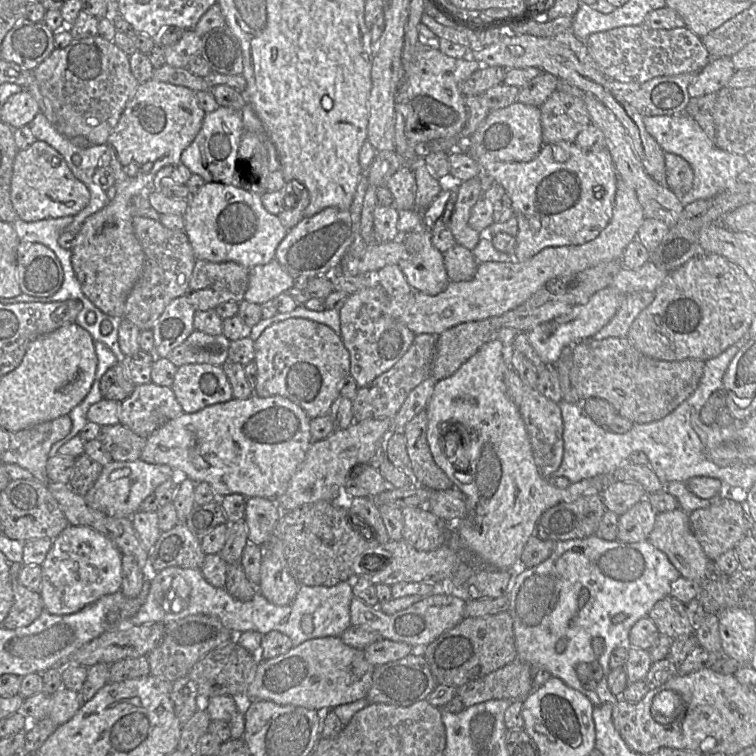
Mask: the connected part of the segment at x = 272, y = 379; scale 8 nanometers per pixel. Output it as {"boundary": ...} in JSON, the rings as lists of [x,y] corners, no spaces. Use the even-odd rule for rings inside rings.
{"boundary":[[[290,318],[281,322],[277,322],[267,327],[254,341],[254,363],[257,366],[256,384],[253,389],[253,394],[266,398],[274,395],[285,397],[298,405],[310,419],[322,417],[327,415],[330,411],[332,403],[340,396],[340,382],[350,374],[350,355],[348,350],[343,344],[339,335],[337,335],[330,327],[304,318]]]}

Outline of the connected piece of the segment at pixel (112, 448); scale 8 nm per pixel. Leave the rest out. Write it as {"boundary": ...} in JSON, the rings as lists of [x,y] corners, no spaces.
{"boundary":[[[121,425],[102,426],[99,437],[113,461],[132,462],[140,459],[146,439]]]}

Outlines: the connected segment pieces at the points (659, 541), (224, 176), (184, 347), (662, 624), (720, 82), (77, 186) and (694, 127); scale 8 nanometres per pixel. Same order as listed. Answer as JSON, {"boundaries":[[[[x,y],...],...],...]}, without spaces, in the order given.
{"boundaries":[[[[681,509],[659,512],[647,541],[668,556],[682,577],[706,582],[710,559],[692,531],[689,513]]],[[[218,107],[213,112],[205,114],[199,133],[182,152],[180,163],[186,166],[192,174],[201,176],[206,183],[216,182],[232,185],[242,132],[241,111]]],[[[195,330],[167,359],[177,368],[185,364],[211,364],[222,366],[228,360],[230,340],[223,334],[208,335]]],[[[671,595],[655,603],[648,616],[658,628],[660,634],[672,639],[695,633],[691,624],[686,605]]],[[[711,58],[709,63],[695,75],[694,80],[689,84],[689,96],[697,98],[726,87],[735,71],[730,58]]],[[[36,140],[25,150],[19,150],[13,165],[10,199],[18,218],[26,222],[56,219],[75,216],[82,211],[90,201],[87,187],[79,181],[69,169],[64,157],[45,142]]],[[[690,115],[643,117],[643,122],[647,132],[665,153],[669,152],[682,157],[693,169],[693,185],[689,191],[680,195],[680,200],[684,206],[698,200],[715,197],[732,185],[736,177],[750,166],[745,155],[730,153],[716,147]]]]}

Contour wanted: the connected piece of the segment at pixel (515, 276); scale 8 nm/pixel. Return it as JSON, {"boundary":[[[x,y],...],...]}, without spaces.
{"boundary":[[[618,178],[615,202],[610,222],[592,241],[575,246],[547,247],[533,257],[521,262],[513,260],[510,262],[489,261],[479,263],[477,272],[472,280],[459,282],[450,281],[444,291],[437,295],[412,291],[407,295],[390,297],[387,305],[387,313],[404,323],[415,335],[429,333],[435,336],[438,336],[444,331],[462,323],[501,316],[525,303],[550,280],[580,272],[602,262],[621,259],[628,244],[637,239],[638,229],[644,219],[643,208],[637,198],[636,192],[622,179]]]}

